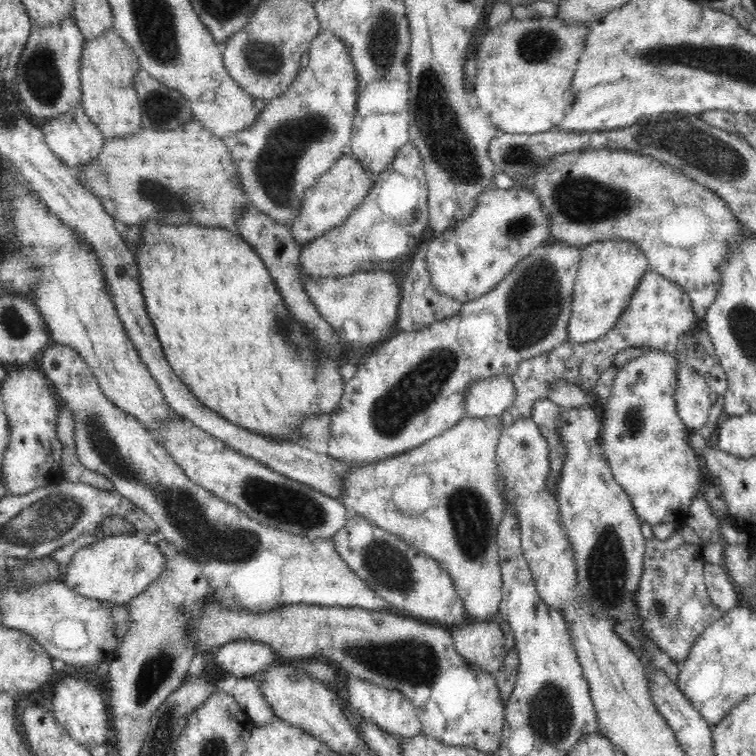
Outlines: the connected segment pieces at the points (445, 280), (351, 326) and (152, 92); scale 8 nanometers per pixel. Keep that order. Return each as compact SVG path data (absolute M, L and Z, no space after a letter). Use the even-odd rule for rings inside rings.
M490 184L478 198L470 216L462 222L450 222L440 236L433 237L427 246L426 268L431 285L439 292L464 303L476 300L502 282L514 266L534 248L552 240L552 219L542 209L536 193L514 186L501 189Z
M356 270L350 275L337 277L310 277L299 274L306 294L316 310L327 320L340 343L350 348L371 348L376 342L384 342L396 322L401 301L401 279L392 270Z
M147 70L136 71L133 87L137 90L145 128L166 131L191 123L193 114L185 96L152 78Z

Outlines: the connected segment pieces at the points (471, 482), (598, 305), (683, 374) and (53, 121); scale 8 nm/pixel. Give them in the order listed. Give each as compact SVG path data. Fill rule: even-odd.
M465 417L453 427L437 437L431 438L420 446L404 453L382 460L380 464L352 464L351 472L345 479L344 496L338 498L345 507L353 508L356 516L370 519L374 525L390 531L396 537L414 546L420 553L431 556L452 577L458 596L463 601L463 608L474 621L501 622L499 606L503 595L503 578L499 565L499 546L497 530L503 516L503 499L498 490L498 469L496 464L497 444L503 429L502 418ZM410 474L428 474L432 478L430 492L438 506L422 514L402 514L402 510L392 502L392 492L396 486L404 484Z
M628 240L592 241L581 249L577 279L574 284L572 316L568 322L568 342L584 344L598 341L616 326L640 278L649 270L646 255Z
M682 364L674 397L680 419L689 429L702 428L706 424L712 408L711 393L708 383L690 366Z
M82 105L56 116L56 118L48 118L42 129L50 151L61 158L63 163L67 164L73 171L84 164L90 164L92 160L96 160L104 148L105 139L102 132L85 113Z

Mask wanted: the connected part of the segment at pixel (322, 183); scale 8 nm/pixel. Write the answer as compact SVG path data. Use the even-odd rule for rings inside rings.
M345 152L314 182L312 188L306 190L306 194L302 198L300 214L296 216L296 220L292 224L288 224L292 238L303 246L312 239L328 232L335 225L343 223L362 204L375 179L376 176L368 173L368 170L362 167L362 163L356 157L352 157L352 154Z

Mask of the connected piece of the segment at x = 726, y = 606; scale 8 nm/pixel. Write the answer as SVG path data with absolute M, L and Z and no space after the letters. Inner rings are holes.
M705 561L703 566L704 582L712 603L726 614L740 604L738 590L730 575L720 564Z

